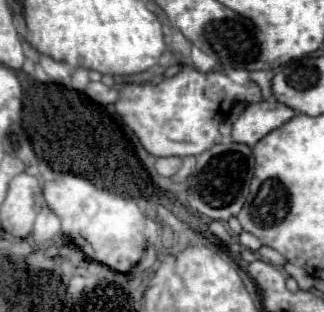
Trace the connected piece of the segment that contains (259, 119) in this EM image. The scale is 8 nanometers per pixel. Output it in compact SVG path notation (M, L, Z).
M276 100L270 102L258 102L252 106L246 106L242 116L234 122L232 138L234 142L242 142L248 146L254 146L260 138L270 134L272 130L280 128L288 120L292 120L296 112Z

